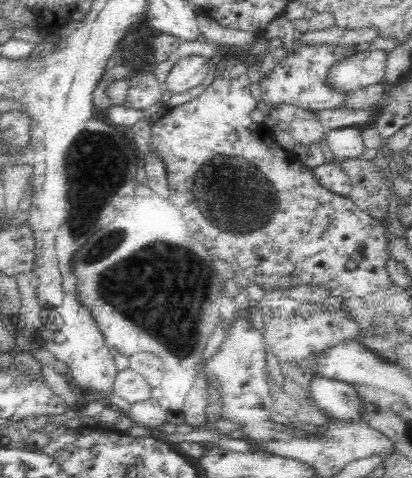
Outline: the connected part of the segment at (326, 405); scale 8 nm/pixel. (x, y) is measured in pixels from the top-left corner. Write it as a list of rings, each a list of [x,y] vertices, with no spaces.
[[[311,375],[309,396],[332,420],[360,420],[363,412],[360,398],[347,383]]]

